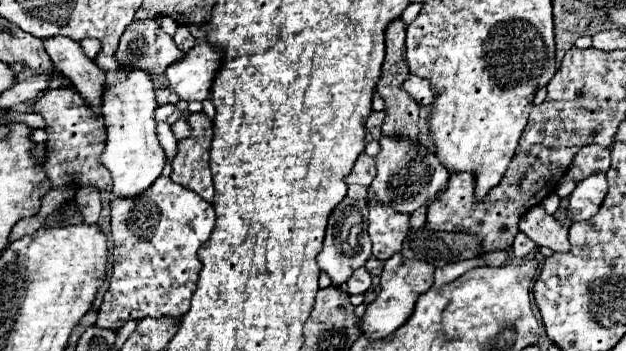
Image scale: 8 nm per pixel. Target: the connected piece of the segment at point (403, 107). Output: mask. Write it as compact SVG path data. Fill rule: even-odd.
M395 20L387 28L385 40L387 40L387 54L385 54L385 62L383 62L383 68L381 68L381 78L377 82L377 92L385 100L385 120L383 120L383 126L381 126L381 134L391 136L391 138L409 138L411 142L417 142L417 136L419 136L419 130L417 130L419 106L399 86L399 80L405 80L405 76L409 76L409 68L405 68L405 60L403 60L403 54L405 54L405 24L401 20Z

